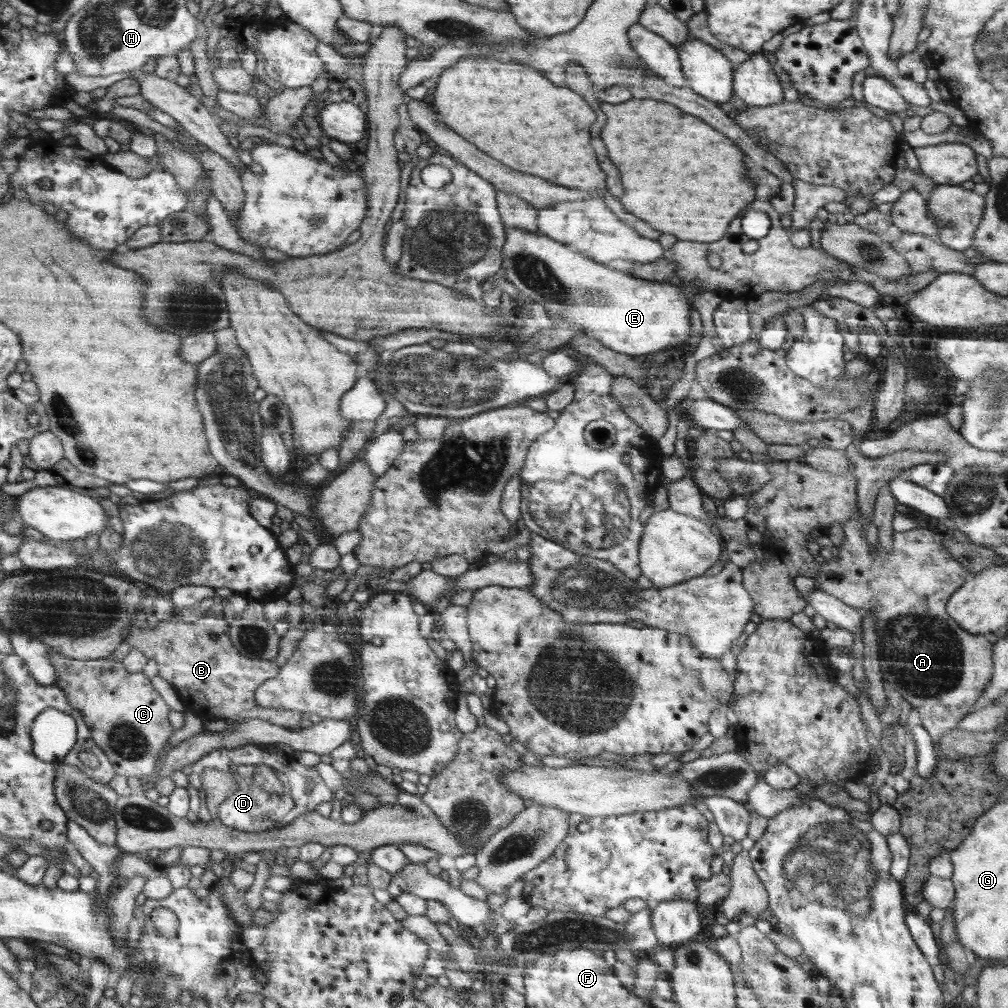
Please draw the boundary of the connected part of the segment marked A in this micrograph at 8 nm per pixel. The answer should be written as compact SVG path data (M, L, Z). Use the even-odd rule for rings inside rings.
M850 443L845 450L848 460L852 460L852 462L854 462L855 476L857 477L857 500L861 505L862 516L860 516L860 518L852 518L852 520L848 520L848 522L844 524L843 530L845 534L845 541L841 546L838 546L838 559L826 559L825 563L820 564L817 577L814 578L816 588L822 589L822 591L832 596L836 596L836 598L842 600L842 602L848 606L860 609L863 616L868 615L870 611L876 611L876 635L878 635L878 638L876 639L878 639L878 649L880 649L879 655L880 659L886 662L886 664L882 664L882 670L892 674L891 683L894 684L895 690L899 691L902 697L904 697L904 699L906 699L908 703L910 703L912 707L918 711L918 714L920 714L920 720L922 721L921 724L928 731L928 733L930 733L930 736L934 742L933 746L936 749L936 755L939 757L939 747L937 746L937 741L940 740L941 736L946 734L946 732L956 729L956 726L960 724L960 722L967 715L970 715L975 710L978 699L984 695L986 688L988 688L989 684L992 683L994 642L992 642L988 636L984 634L966 632L966 630L963 629L961 625L959 625L957 621L955 621L953 617L949 615L947 610L949 600L954 594L956 594L958 588L960 588L962 584L966 582L966 579L969 576L969 570L966 569L965 566L962 565L961 562L958 561L957 558L945 548L945 544L943 543L945 542L945 534L935 533L930 529L922 527L917 527L904 532L894 531L892 550L886 550L886 548L882 548L882 544L878 543L873 546L867 542L866 529L867 526L873 522L875 503L878 494L880 494L882 484L887 484L889 480L896 477L900 471L907 470L914 465L940 462L948 463L948 458L946 458L942 452L926 452L926 450L898 450L898 452L894 452L894 454L872 458L860 453L860 449L858 449L858 447L854 446L852 443Z

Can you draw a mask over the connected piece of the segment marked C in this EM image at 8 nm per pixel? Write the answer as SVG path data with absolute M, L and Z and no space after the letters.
M54 651L53 662L61 673L56 686L66 692L70 705L84 716L85 722L93 730L93 738L98 746L108 754L109 760L117 768L117 774L142 779L157 772L160 754L165 751L166 744L170 742L176 728L170 722L172 706L166 704L166 700L154 688L151 678L143 671L130 672L120 656L118 658L76 660Z

